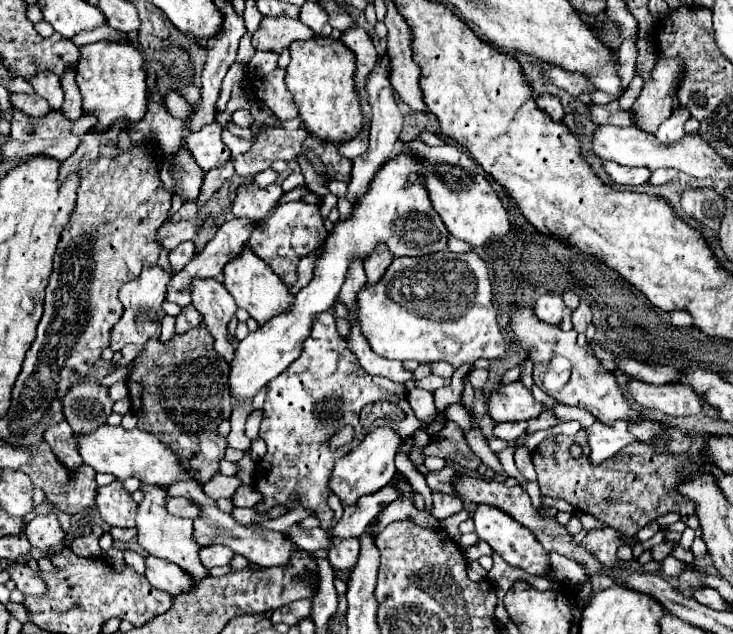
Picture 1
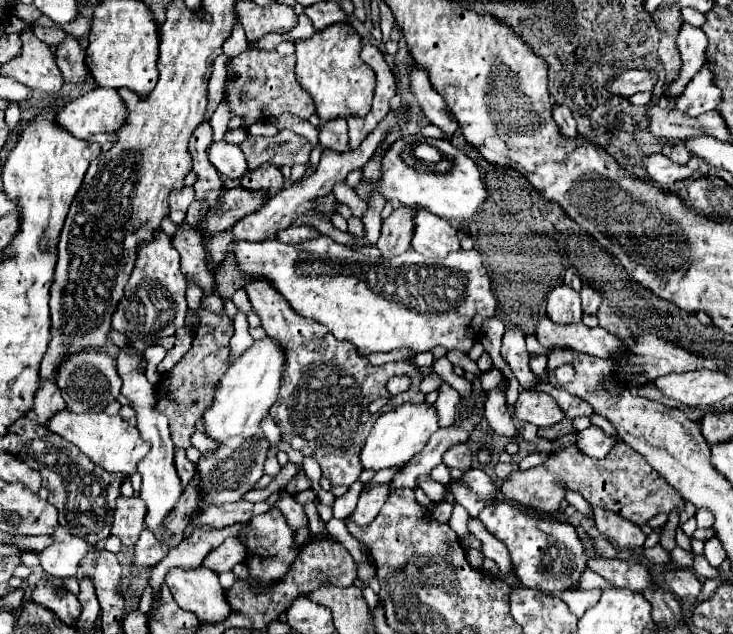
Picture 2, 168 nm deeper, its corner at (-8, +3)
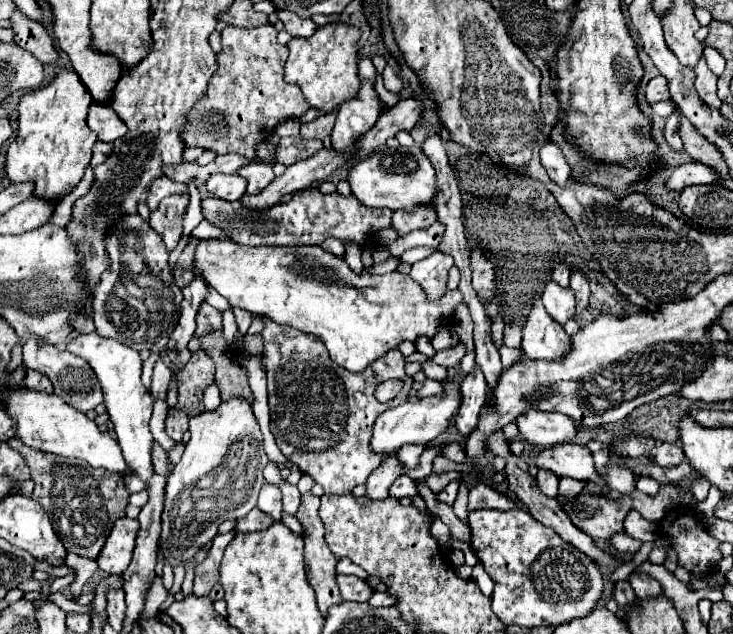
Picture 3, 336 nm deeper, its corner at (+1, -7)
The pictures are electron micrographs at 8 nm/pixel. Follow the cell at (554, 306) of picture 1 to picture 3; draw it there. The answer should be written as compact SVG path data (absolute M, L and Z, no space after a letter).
M549 281L543 291L543 305L547 313L563 325L575 315L575 293L569 287L559 287L553 281Z

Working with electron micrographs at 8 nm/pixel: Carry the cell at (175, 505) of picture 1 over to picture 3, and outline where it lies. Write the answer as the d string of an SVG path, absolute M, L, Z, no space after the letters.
M255 507L247 517L237 519L237 531L263 531L271 527L271 523L275 523L275 519L271 519L269 515L263 515L263 511Z

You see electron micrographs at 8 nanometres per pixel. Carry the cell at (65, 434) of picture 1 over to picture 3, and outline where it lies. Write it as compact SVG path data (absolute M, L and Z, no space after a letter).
M25 367L25 385L33 391L43 391L43 393L53 393L53 385L51 381L45 379L45 375L39 375L39 371L35 369L27 369Z

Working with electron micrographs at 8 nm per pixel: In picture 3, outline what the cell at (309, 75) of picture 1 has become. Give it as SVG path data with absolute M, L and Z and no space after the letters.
M329 23L329 25L317 27L315 35L307 39L293 37L287 43L289 59L285 63L285 79L301 87L311 107L319 109L321 113L335 111L341 103L355 99L361 87L361 81L357 75L359 37L361 37L361 31L347 23Z

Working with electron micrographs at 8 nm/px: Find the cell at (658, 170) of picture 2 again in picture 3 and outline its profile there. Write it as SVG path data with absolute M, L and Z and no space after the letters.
M693 161L673 169L671 177L665 181L665 187L671 191L681 191L683 187L689 187L689 185L707 185L715 181L717 181L717 175L715 171L711 171L711 167Z

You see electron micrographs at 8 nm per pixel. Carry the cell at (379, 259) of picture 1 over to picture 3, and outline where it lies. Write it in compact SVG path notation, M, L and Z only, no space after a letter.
M419 207L419 211L395 211L393 213L393 229L397 235L407 235L409 231L415 229L425 229L433 225L435 219L435 209L431 207Z

